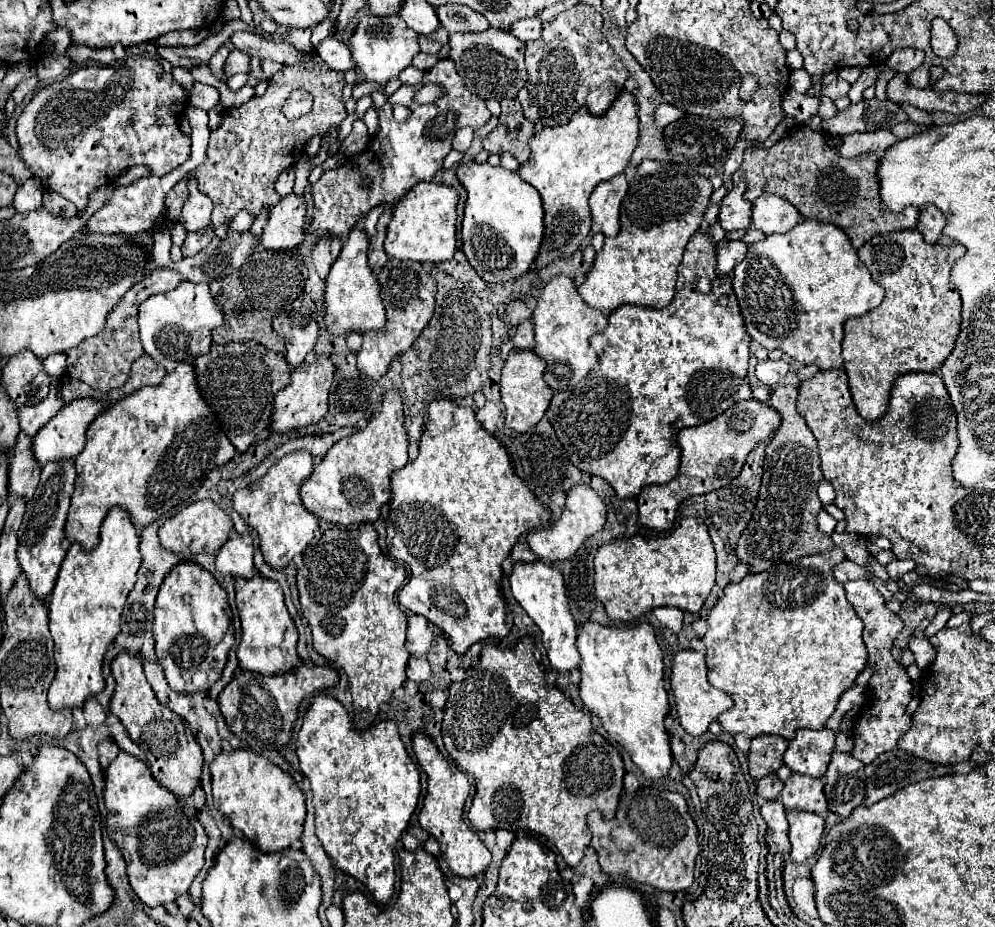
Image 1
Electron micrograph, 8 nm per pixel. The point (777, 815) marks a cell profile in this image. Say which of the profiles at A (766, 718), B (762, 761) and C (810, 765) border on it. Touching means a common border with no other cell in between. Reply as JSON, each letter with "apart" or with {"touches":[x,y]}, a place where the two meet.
{"A":"apart","B":"apart","C":"apart"}

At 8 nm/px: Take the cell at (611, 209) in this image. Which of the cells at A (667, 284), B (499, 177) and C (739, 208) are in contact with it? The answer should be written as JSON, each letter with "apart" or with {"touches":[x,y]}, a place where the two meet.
{"A":{"touches":[619,213]},"B":"apart","C":"apart"}

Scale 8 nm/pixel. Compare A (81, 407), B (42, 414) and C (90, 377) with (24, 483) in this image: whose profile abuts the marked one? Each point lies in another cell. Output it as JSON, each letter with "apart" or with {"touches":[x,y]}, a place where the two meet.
{"A":{"touches":[34,453]},"B":{"touches":[26,433]},"C":"apart"}

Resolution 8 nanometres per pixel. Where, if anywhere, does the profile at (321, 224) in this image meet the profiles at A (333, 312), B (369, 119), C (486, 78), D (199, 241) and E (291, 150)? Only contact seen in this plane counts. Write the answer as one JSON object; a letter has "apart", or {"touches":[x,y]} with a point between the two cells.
{"A":{"touches":[350,231]},"B":{"touches":[378,123]},"C":{"touches":[463,82]},"D":"apart","E":"apart"}

